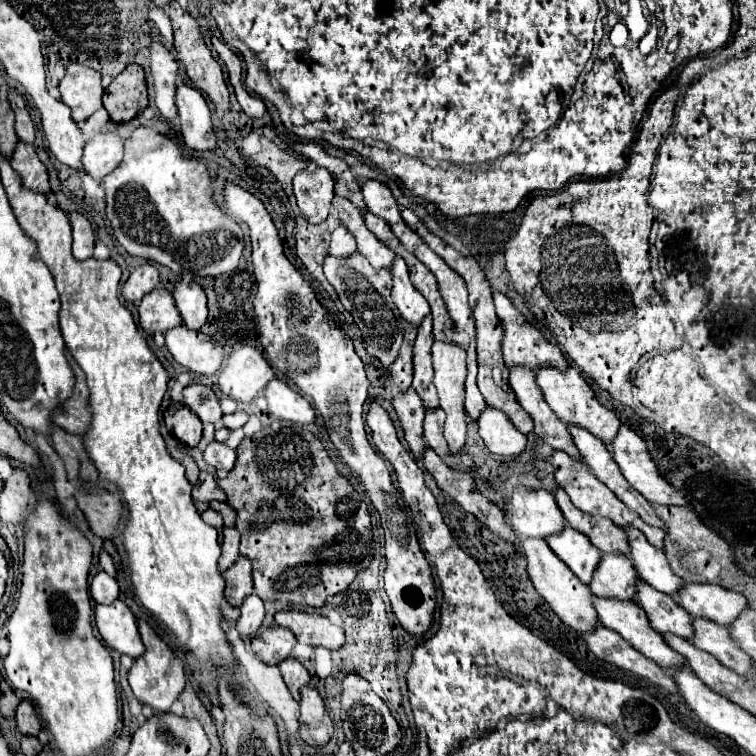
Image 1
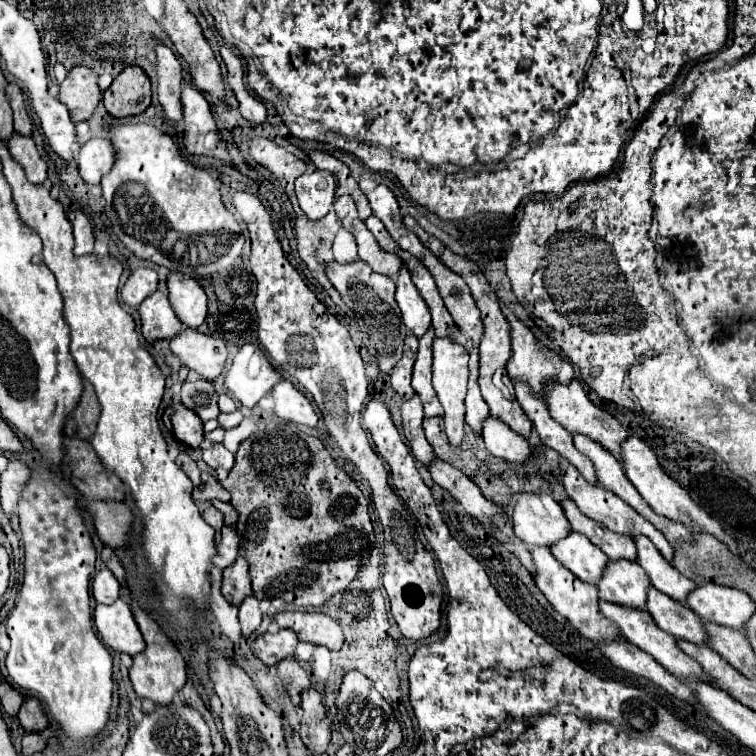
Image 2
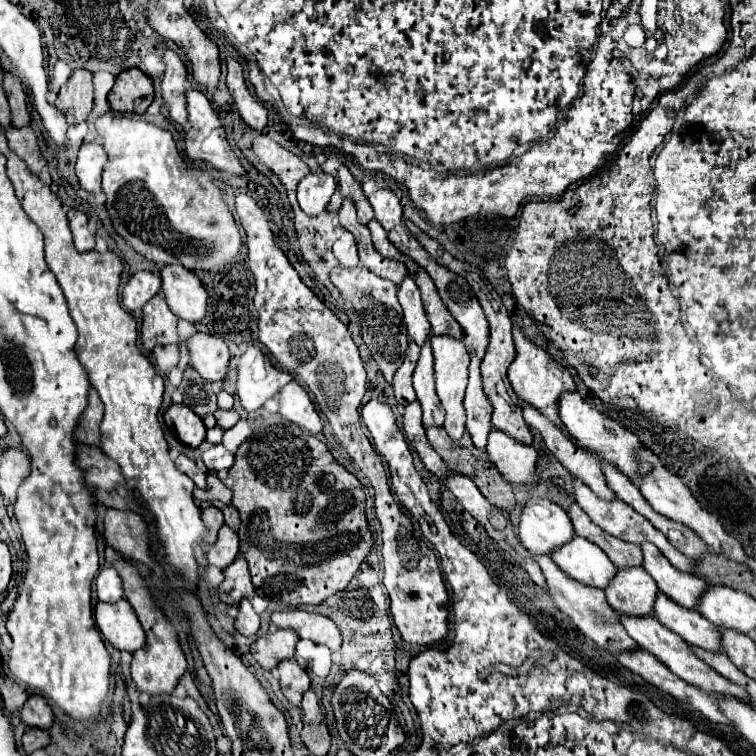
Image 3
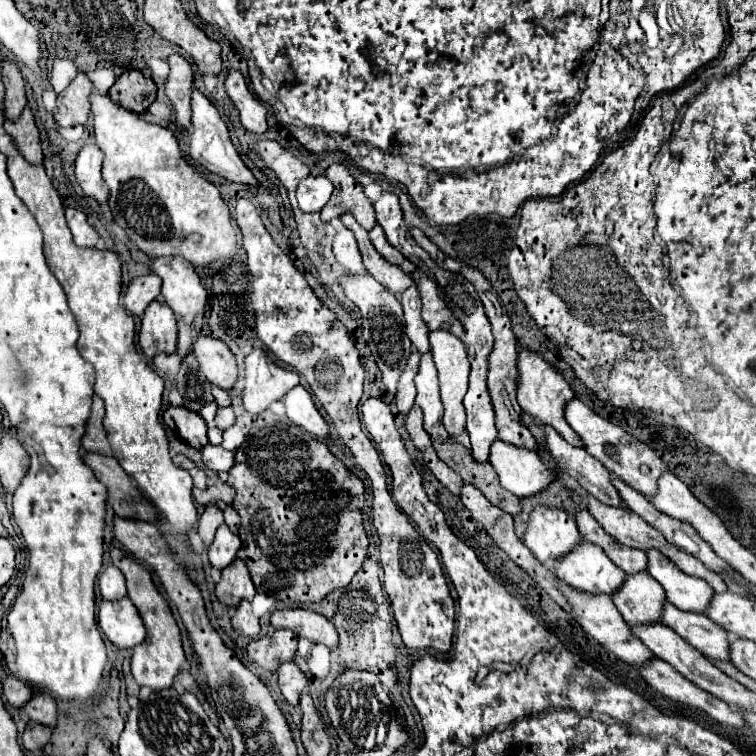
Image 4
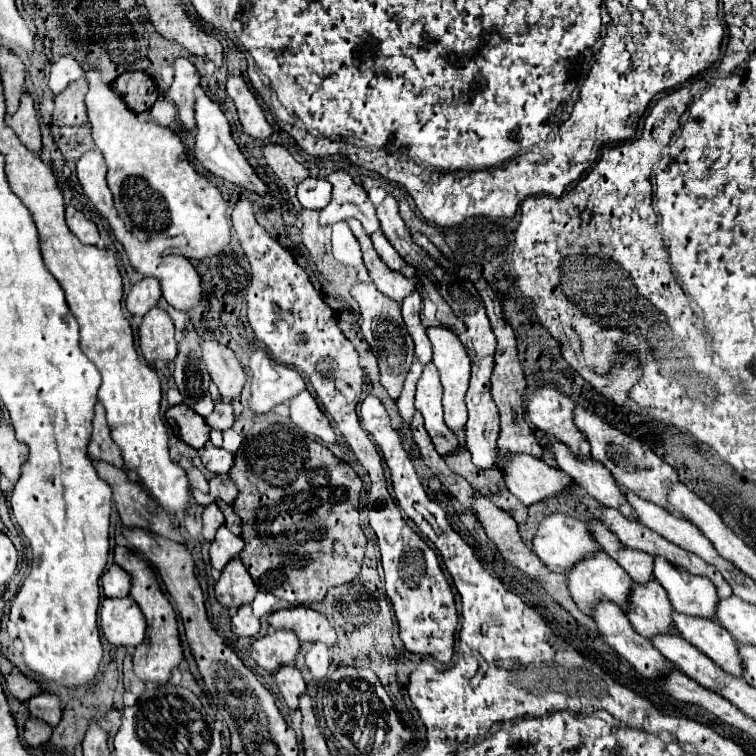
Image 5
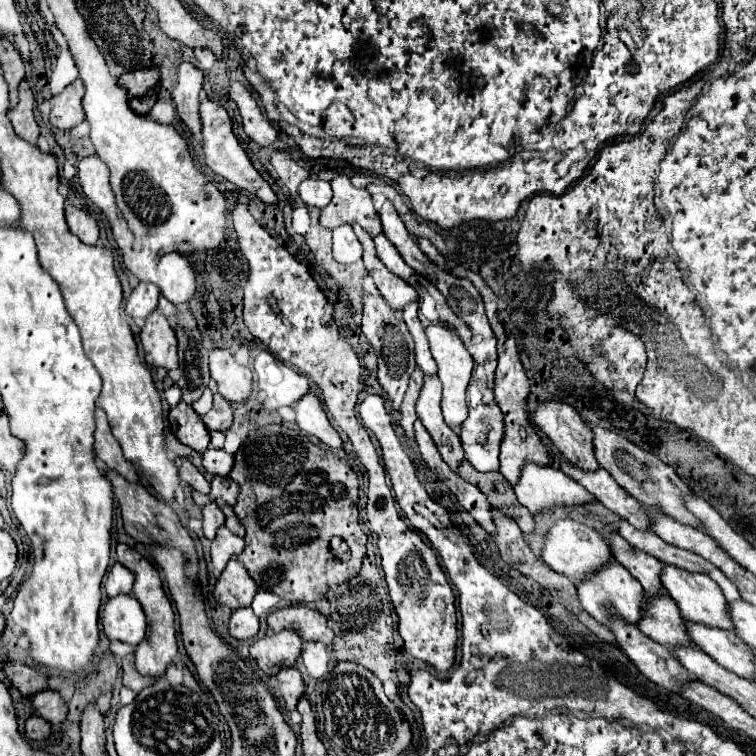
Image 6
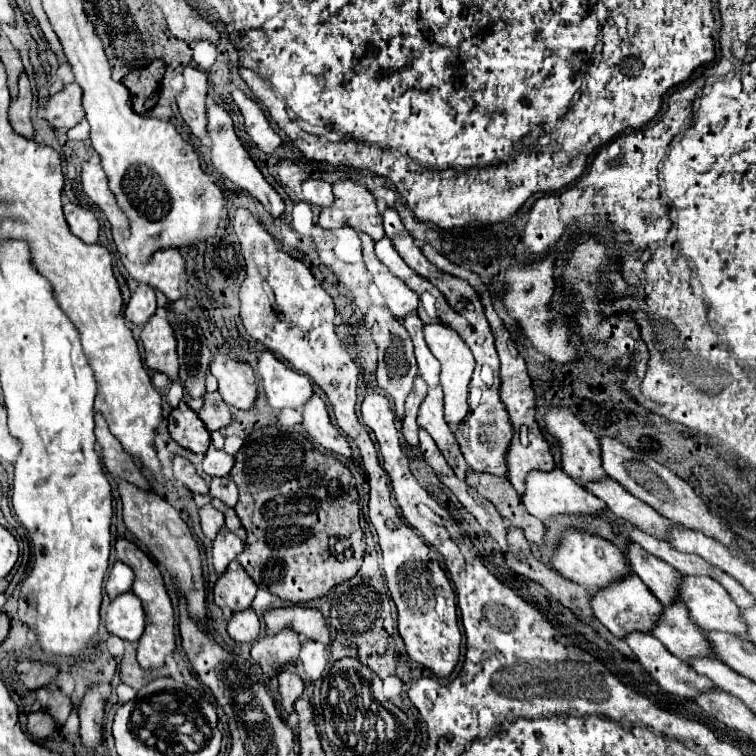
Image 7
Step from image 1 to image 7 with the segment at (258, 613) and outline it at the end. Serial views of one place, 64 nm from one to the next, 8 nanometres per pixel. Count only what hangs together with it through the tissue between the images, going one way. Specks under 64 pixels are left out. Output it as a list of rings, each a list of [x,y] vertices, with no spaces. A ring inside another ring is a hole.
[[[250,608],[236,612],[228,622],[228,634],[236,642],[254,642],[258,638],[258,632],[260,632],[260,622],[254,610]]]

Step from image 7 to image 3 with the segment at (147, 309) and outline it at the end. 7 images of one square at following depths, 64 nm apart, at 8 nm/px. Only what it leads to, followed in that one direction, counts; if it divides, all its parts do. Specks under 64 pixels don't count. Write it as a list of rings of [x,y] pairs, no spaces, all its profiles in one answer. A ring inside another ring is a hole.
[[[136,272],[130,276],[124,292],[122,292],[122,304],[130,312],[140,312],[144,304],[160,292],[160,276],[154,272]]]

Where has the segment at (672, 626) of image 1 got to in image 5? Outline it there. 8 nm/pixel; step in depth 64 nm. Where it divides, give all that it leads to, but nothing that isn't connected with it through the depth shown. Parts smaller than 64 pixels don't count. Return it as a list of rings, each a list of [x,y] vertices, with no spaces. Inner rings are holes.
[[[674,612],[674,626],[682,638],[686,638],[692,646],[704,652],[710,660],[714,660],[722,670],[742,676],[744,670],[740,668],[740,654],[736,652],[736,640],[732,634],[714,620],[694,618]]]

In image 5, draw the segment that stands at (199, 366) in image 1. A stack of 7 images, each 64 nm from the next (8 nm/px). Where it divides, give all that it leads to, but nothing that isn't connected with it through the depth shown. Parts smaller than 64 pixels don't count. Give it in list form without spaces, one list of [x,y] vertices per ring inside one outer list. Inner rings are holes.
[[[202,342],[204,362],[212,382],[216,382],[224,400],[240,396],[246,384],[246,372],[234,352],[218,342]]]

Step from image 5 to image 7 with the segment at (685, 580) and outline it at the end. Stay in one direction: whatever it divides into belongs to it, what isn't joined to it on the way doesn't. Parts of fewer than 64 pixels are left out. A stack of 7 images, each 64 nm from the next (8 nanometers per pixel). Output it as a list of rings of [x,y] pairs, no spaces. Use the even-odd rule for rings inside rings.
[[[684,576],[680,584],[682,602],[688,606],[692,620],[704,630],[720,630],[736,636],[748,634],[748,624],[730,594],[712,578]]]

